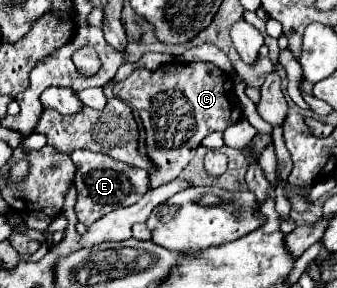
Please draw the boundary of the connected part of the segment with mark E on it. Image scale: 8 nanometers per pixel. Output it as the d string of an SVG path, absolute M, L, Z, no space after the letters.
M83 149L81 151L73 151L71 159L73 159L75 167L77 167L75 215L77 215L79 223L83 223L87 227L93 225L101 215L107 215L109 211L117 209L117 207L125 207L125 205L137 203L149 191L147 169L133 167L133 165L127 165L127 163L111 159L109 155L83 151Z

